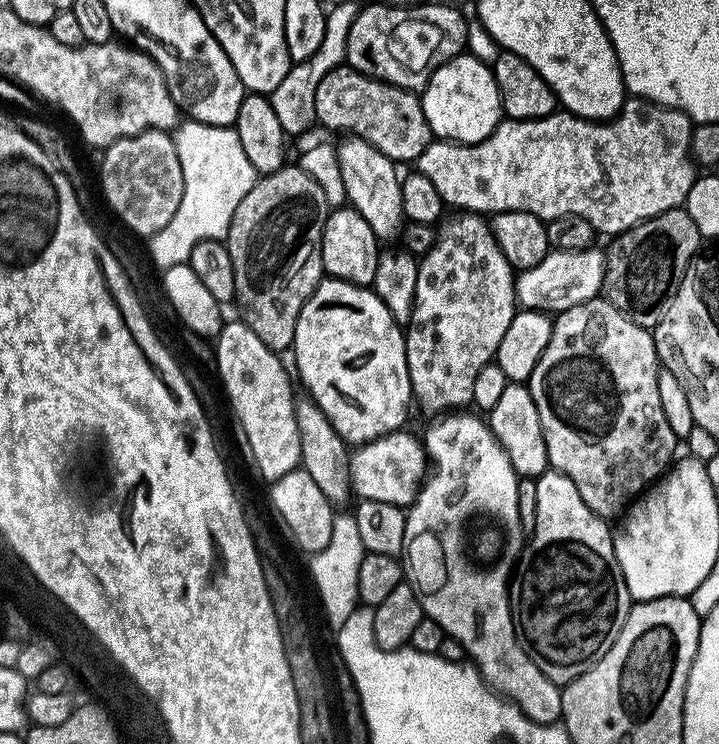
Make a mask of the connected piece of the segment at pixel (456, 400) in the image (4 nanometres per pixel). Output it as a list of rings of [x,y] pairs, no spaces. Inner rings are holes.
[[[465,211],[456,214],[453,220],[447,220],[439,225],[432,249],[419,257],[414,310],[404,334],[406,362],[415,403],[420,403],[428,412],[436,412],[432,414],[448,414],[453,410],[467,409],[472,404],[478,373],[484,364],[495,361],[498,342],[502,342],[502,334],[506,334],[518,311],[517,273],[510,262],[506,262],[506,254],[502,254],[494,238],[491,223],[483,215]]]

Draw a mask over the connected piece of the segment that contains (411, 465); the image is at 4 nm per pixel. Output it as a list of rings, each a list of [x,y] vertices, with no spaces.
[[[408,430],[391,432],[369,444],[359,445],[349,455],[352,491],[360,500],[390,502],[407,509],[416,500],[416,493],[426,475],[424,446]]]

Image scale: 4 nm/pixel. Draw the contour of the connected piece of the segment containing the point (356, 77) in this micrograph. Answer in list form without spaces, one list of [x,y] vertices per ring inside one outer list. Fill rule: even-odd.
[[[347,66],[330,70],[330,74],[326,74],[322,82],[318,82],[318,95],[314,97],[314,106],[317,121],[321,125],[324,123],[326,127],[333,128],[336,132],[344,132],[340,134],[351,134],[360,140],[370,142],[370,146],[382,150],[382,154],[386,154],[393,162],[416,161],[422,150],[426,150],[426,146],[434,140],[430,126],[426,122],[424,108],[420,104],[420,96],[415,91],[388,84],[385,80],[376,80],[373,76],[367,76]]]

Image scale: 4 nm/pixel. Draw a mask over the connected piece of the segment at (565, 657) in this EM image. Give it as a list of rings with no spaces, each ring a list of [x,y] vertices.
[[[549,470],[535,477],[535,481],[538,490],[536,525],[527,537],[520,559],[515,561],[516,573],[513,571],[510,576],[508,601],[512,607],[516,636],[526,654],[549,682],[563,686],[590,670],[590,666],[598,663],[606,650],[614,646],[634,601],[614,554],[614,532],[609,521],[594,514],[594,510],[582,502],[578,486],[574,486],[566,474]]]

